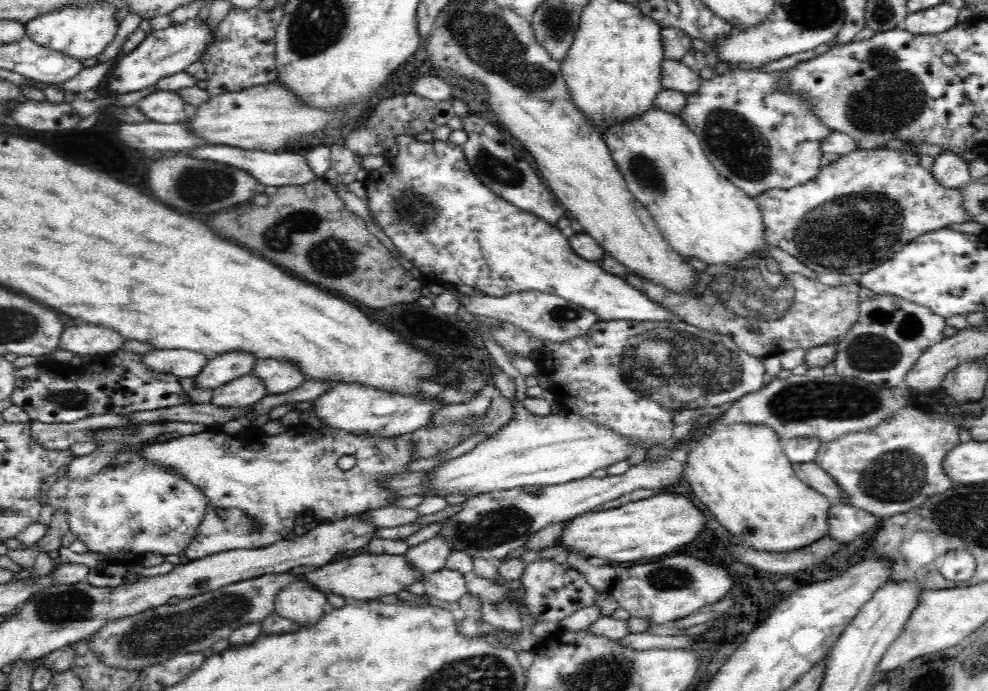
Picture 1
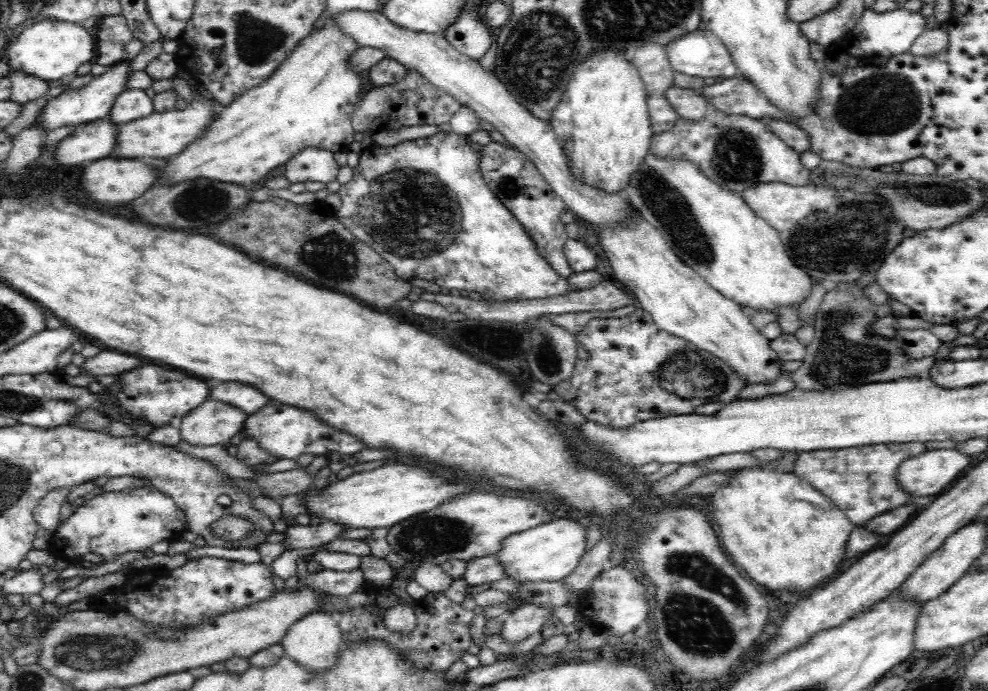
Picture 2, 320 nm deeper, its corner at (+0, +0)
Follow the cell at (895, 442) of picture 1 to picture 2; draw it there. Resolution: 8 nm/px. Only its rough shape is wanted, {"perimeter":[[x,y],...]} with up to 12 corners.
{"perimeter":[[922,443],[801,452],[793,474],[855,527],[911,496],[896,483]]}

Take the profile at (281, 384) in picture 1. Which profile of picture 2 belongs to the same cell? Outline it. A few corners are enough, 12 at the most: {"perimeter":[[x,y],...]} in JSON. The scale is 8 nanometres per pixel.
{"perimeter":[[240,382],[216,385],[208,398],[247,415],[268,404],[256,388]]}

